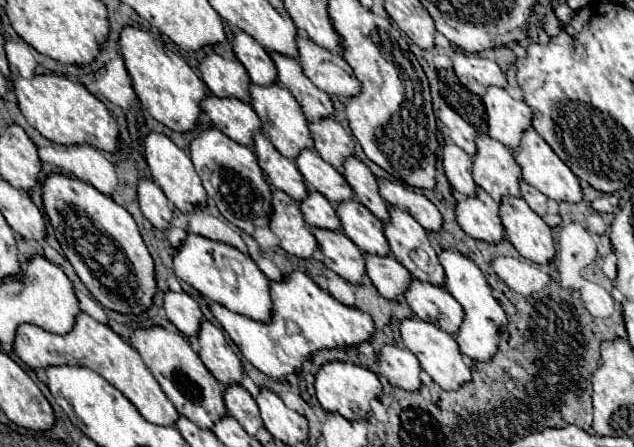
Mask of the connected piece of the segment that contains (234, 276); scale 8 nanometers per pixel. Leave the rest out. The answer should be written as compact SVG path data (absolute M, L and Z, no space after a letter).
M188 234L188 238L176 250L174 274L196 288L202 296L208 296L232 312L248 316L256 322L270 322L272 318L274 308L270 298L270 280L260 272L252 258L244 256L240 250L228 244Z

